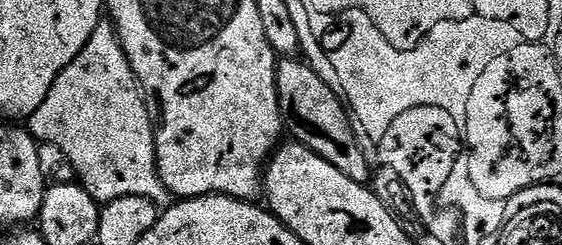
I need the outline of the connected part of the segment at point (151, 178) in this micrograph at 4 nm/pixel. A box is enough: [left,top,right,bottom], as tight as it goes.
[27,20,174,211]

